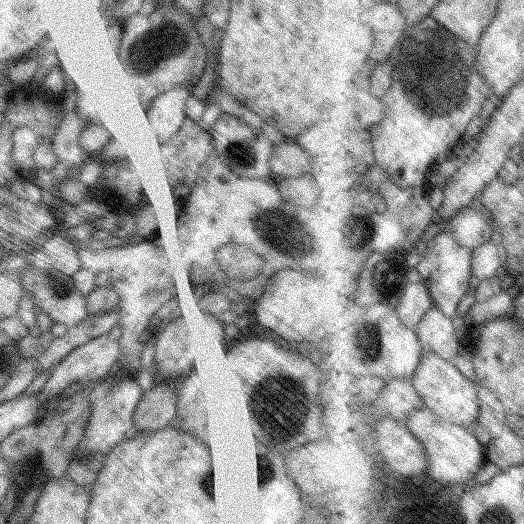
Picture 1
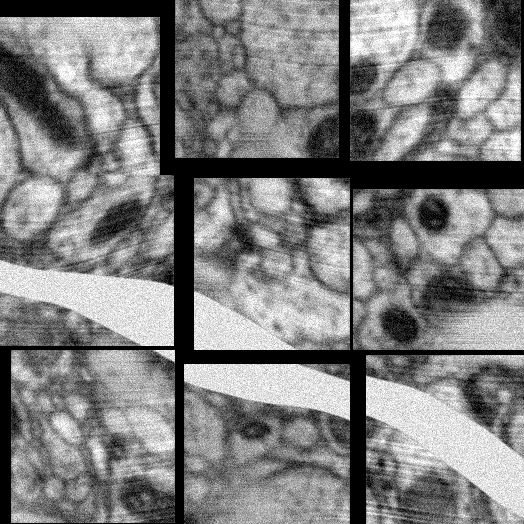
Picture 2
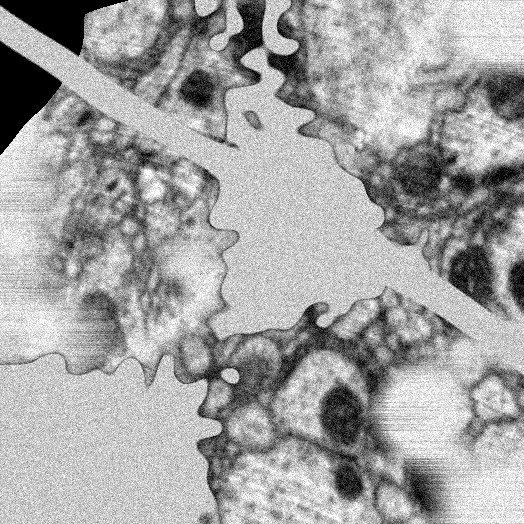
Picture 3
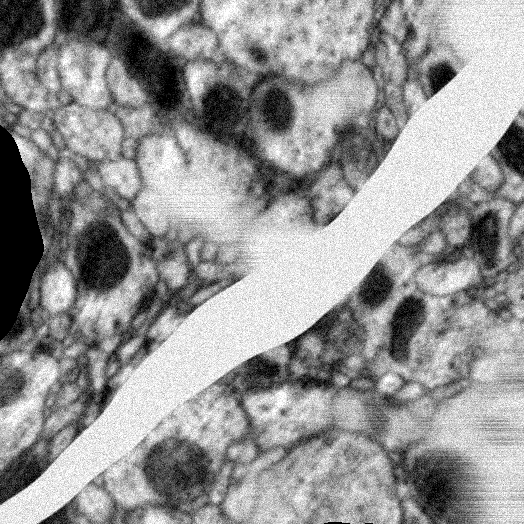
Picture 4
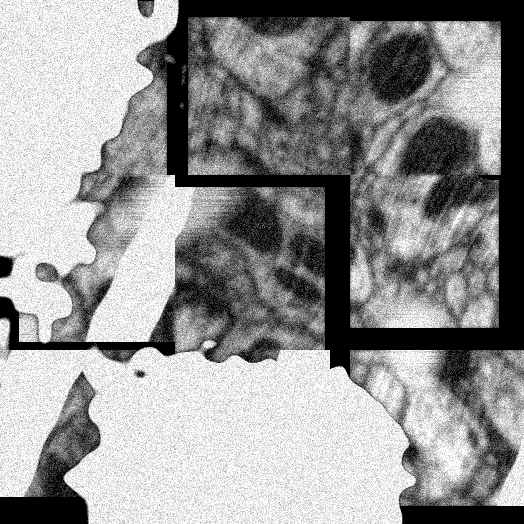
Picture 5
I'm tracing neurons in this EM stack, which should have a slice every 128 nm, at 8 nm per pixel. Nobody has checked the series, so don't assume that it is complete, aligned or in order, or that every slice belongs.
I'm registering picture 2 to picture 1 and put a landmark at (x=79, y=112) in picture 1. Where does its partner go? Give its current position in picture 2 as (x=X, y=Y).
(x=121, y=463)

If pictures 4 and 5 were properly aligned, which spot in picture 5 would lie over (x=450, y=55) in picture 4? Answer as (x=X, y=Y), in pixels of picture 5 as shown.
(x=411, y=36)

